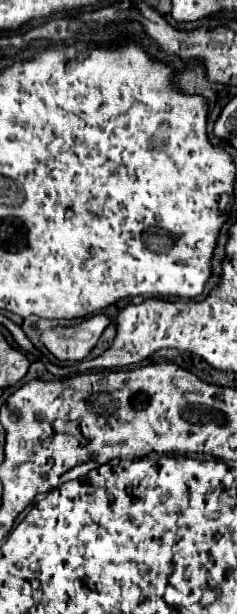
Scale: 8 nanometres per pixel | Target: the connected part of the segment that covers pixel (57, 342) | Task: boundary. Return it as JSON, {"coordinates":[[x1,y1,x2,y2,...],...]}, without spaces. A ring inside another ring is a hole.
{"coordinates":[[99,313,77,326,69,326,69,328,57,326,45,330,41,334,41,342,57,360,71,360,71,362,83,360,97,344,101,332,107,328,101,316,105,318,104,314]]}

